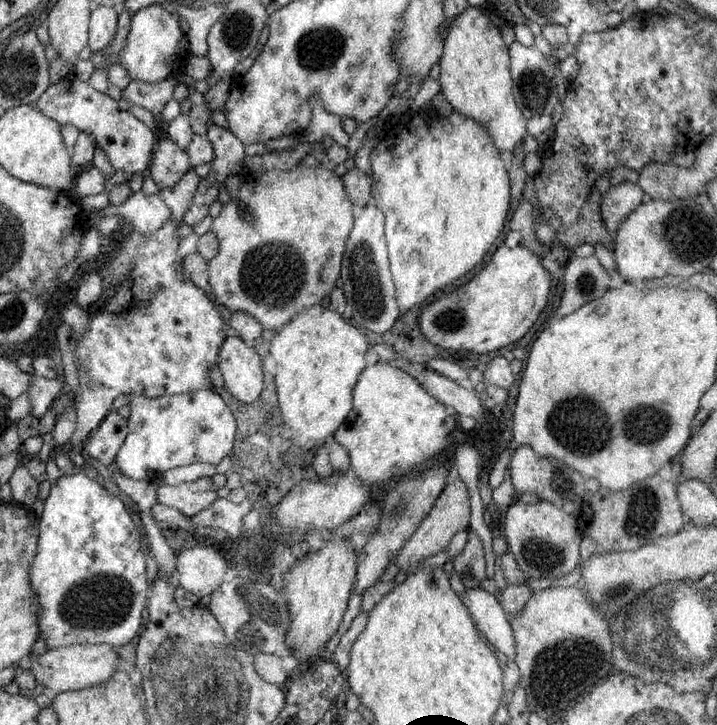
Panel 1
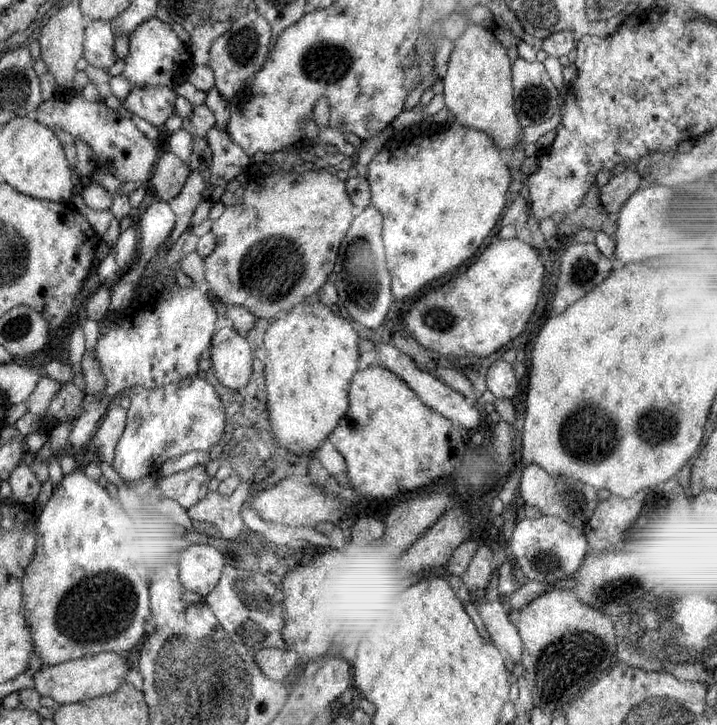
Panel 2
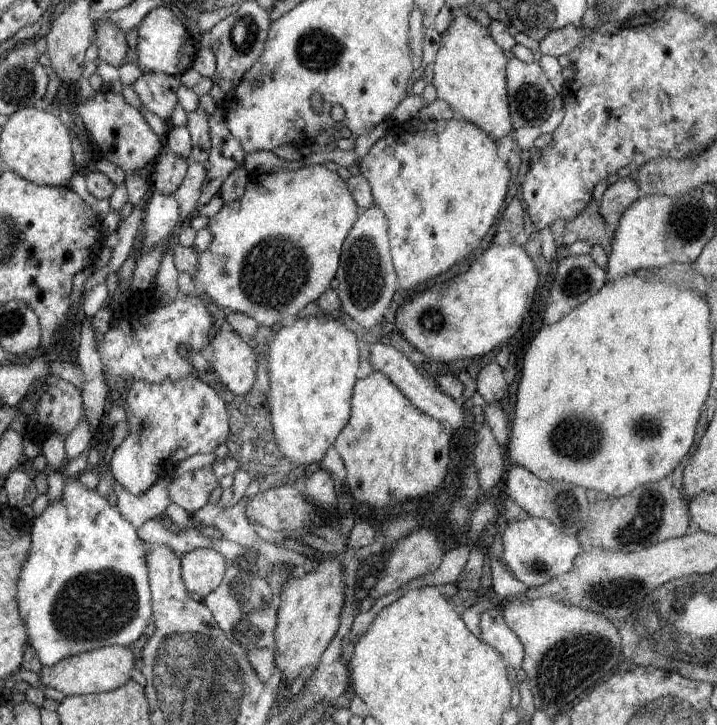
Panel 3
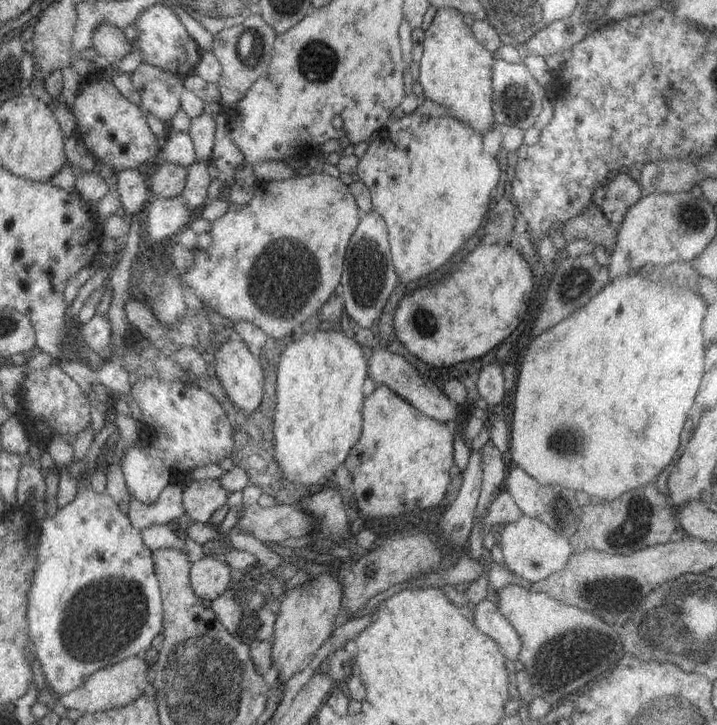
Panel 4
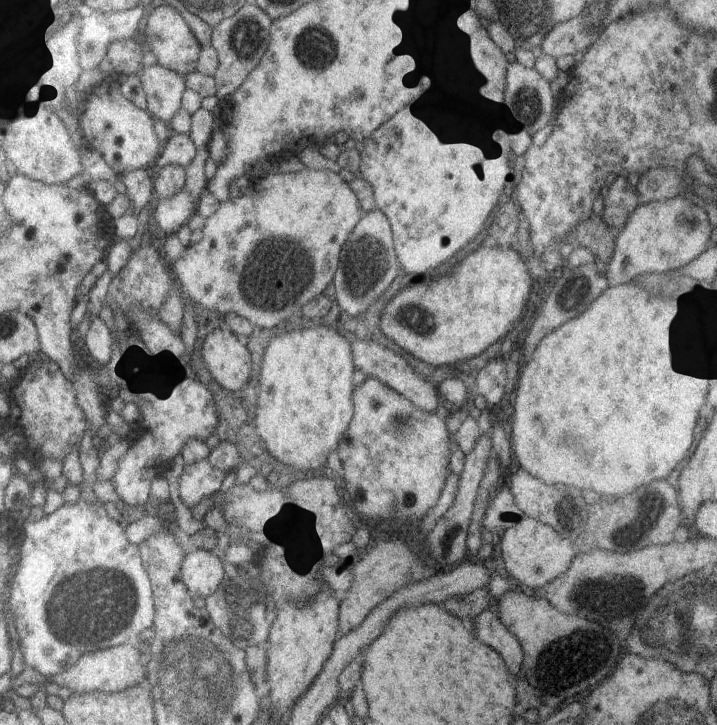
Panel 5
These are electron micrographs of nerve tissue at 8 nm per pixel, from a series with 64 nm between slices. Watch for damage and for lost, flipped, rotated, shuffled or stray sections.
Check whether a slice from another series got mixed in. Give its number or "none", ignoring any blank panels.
none

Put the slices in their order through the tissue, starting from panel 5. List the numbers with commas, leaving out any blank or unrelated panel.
5, 4, 3, 2, 1

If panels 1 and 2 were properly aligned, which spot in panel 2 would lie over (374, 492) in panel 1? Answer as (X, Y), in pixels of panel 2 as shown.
(375, 500)

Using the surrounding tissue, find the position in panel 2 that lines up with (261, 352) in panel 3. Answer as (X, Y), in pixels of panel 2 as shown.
(256, 346)

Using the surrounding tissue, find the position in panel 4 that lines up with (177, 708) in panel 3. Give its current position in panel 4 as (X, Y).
(184, 713)

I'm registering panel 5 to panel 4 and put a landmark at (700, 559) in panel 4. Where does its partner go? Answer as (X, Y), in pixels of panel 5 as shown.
(708, 557)

